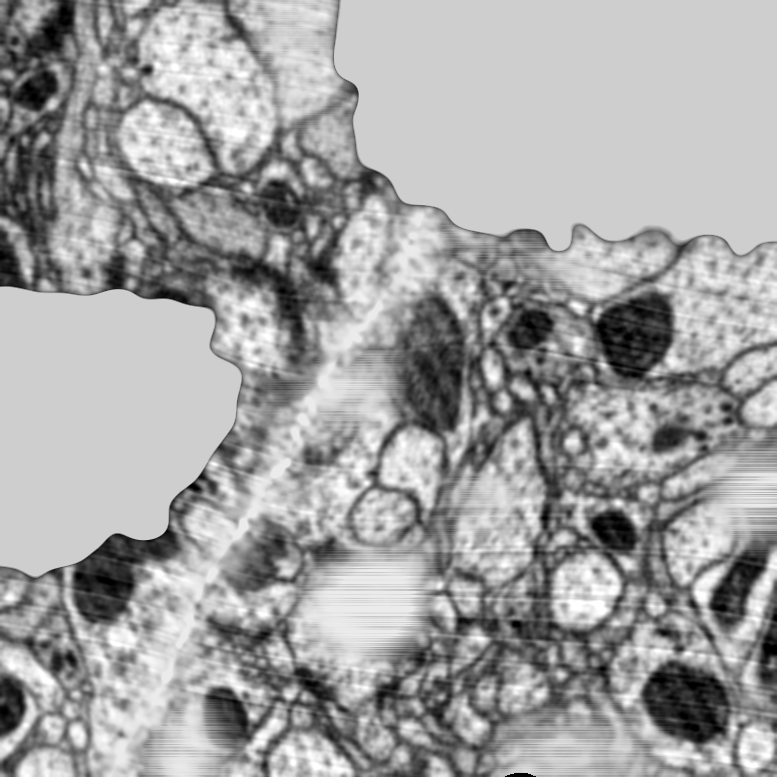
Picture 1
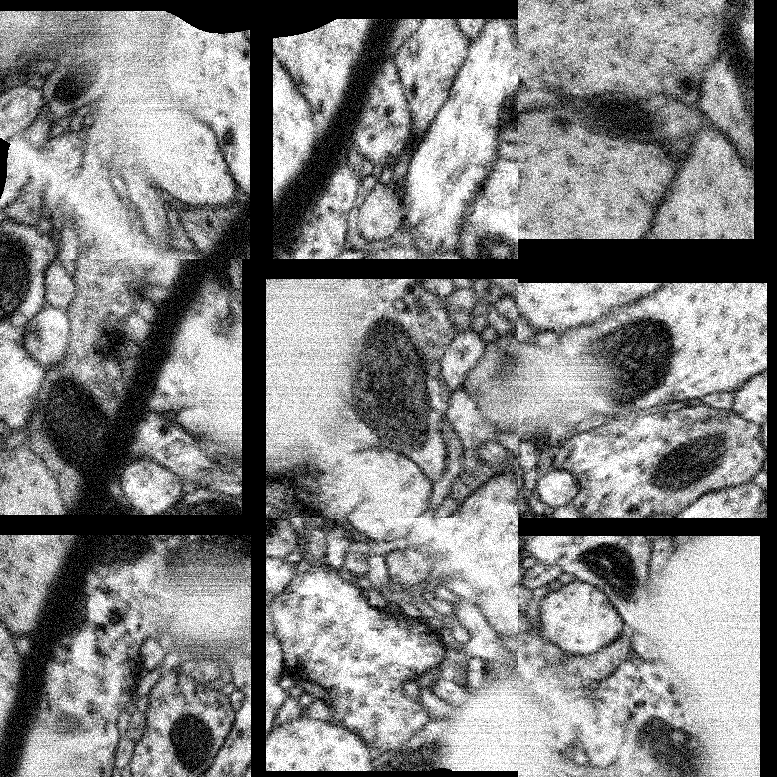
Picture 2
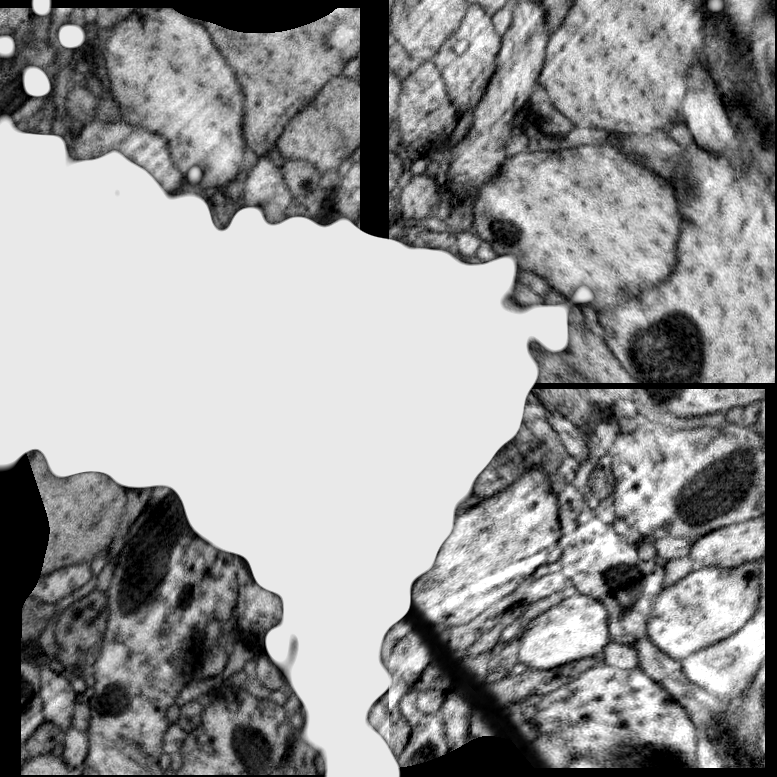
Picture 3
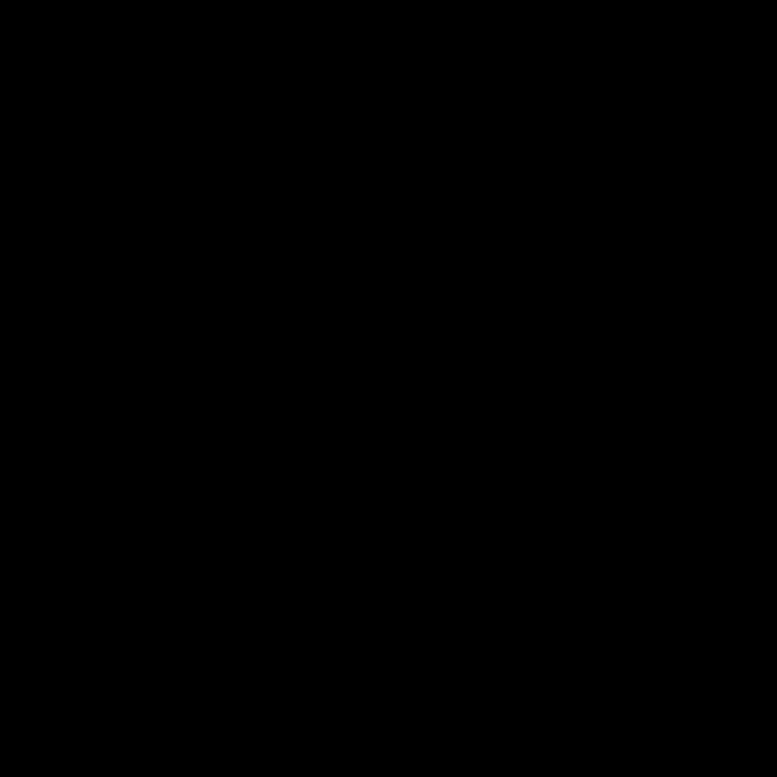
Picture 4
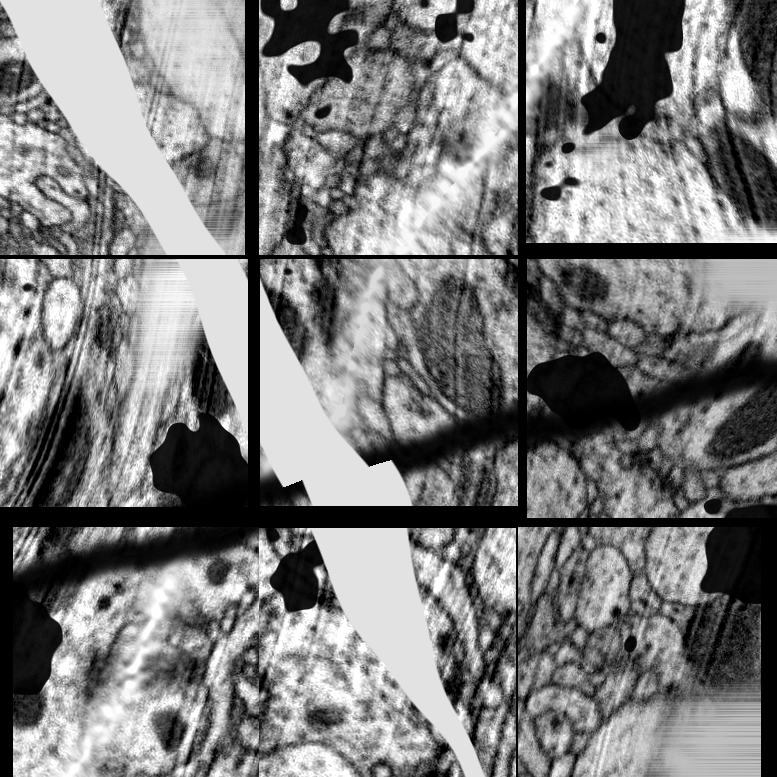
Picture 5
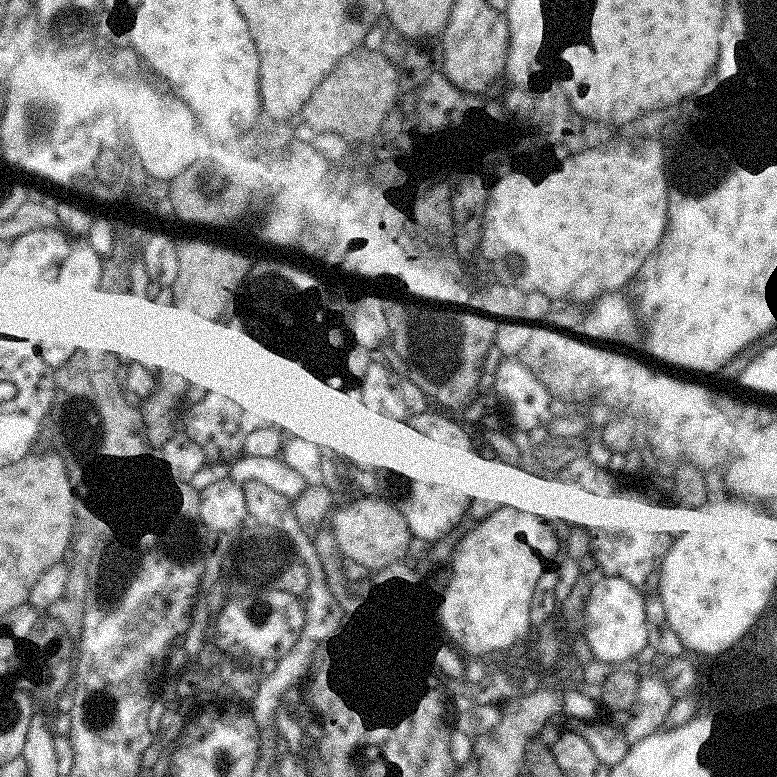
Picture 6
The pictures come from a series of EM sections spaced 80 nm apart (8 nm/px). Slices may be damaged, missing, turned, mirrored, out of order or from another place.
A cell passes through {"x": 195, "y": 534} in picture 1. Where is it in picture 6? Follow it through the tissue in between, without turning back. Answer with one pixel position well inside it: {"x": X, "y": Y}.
{"x": 224, "y": 508}

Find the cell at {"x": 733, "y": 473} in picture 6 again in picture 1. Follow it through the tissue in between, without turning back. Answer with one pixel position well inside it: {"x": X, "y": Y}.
{"x": 713, "y": 468}

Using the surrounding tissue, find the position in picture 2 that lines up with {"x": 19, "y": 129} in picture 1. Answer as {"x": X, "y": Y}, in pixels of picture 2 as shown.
{"x": 46, "y": 126}

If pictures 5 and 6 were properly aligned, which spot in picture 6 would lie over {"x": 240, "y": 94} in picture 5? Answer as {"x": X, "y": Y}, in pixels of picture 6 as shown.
{"x": 247, "y": 84}

